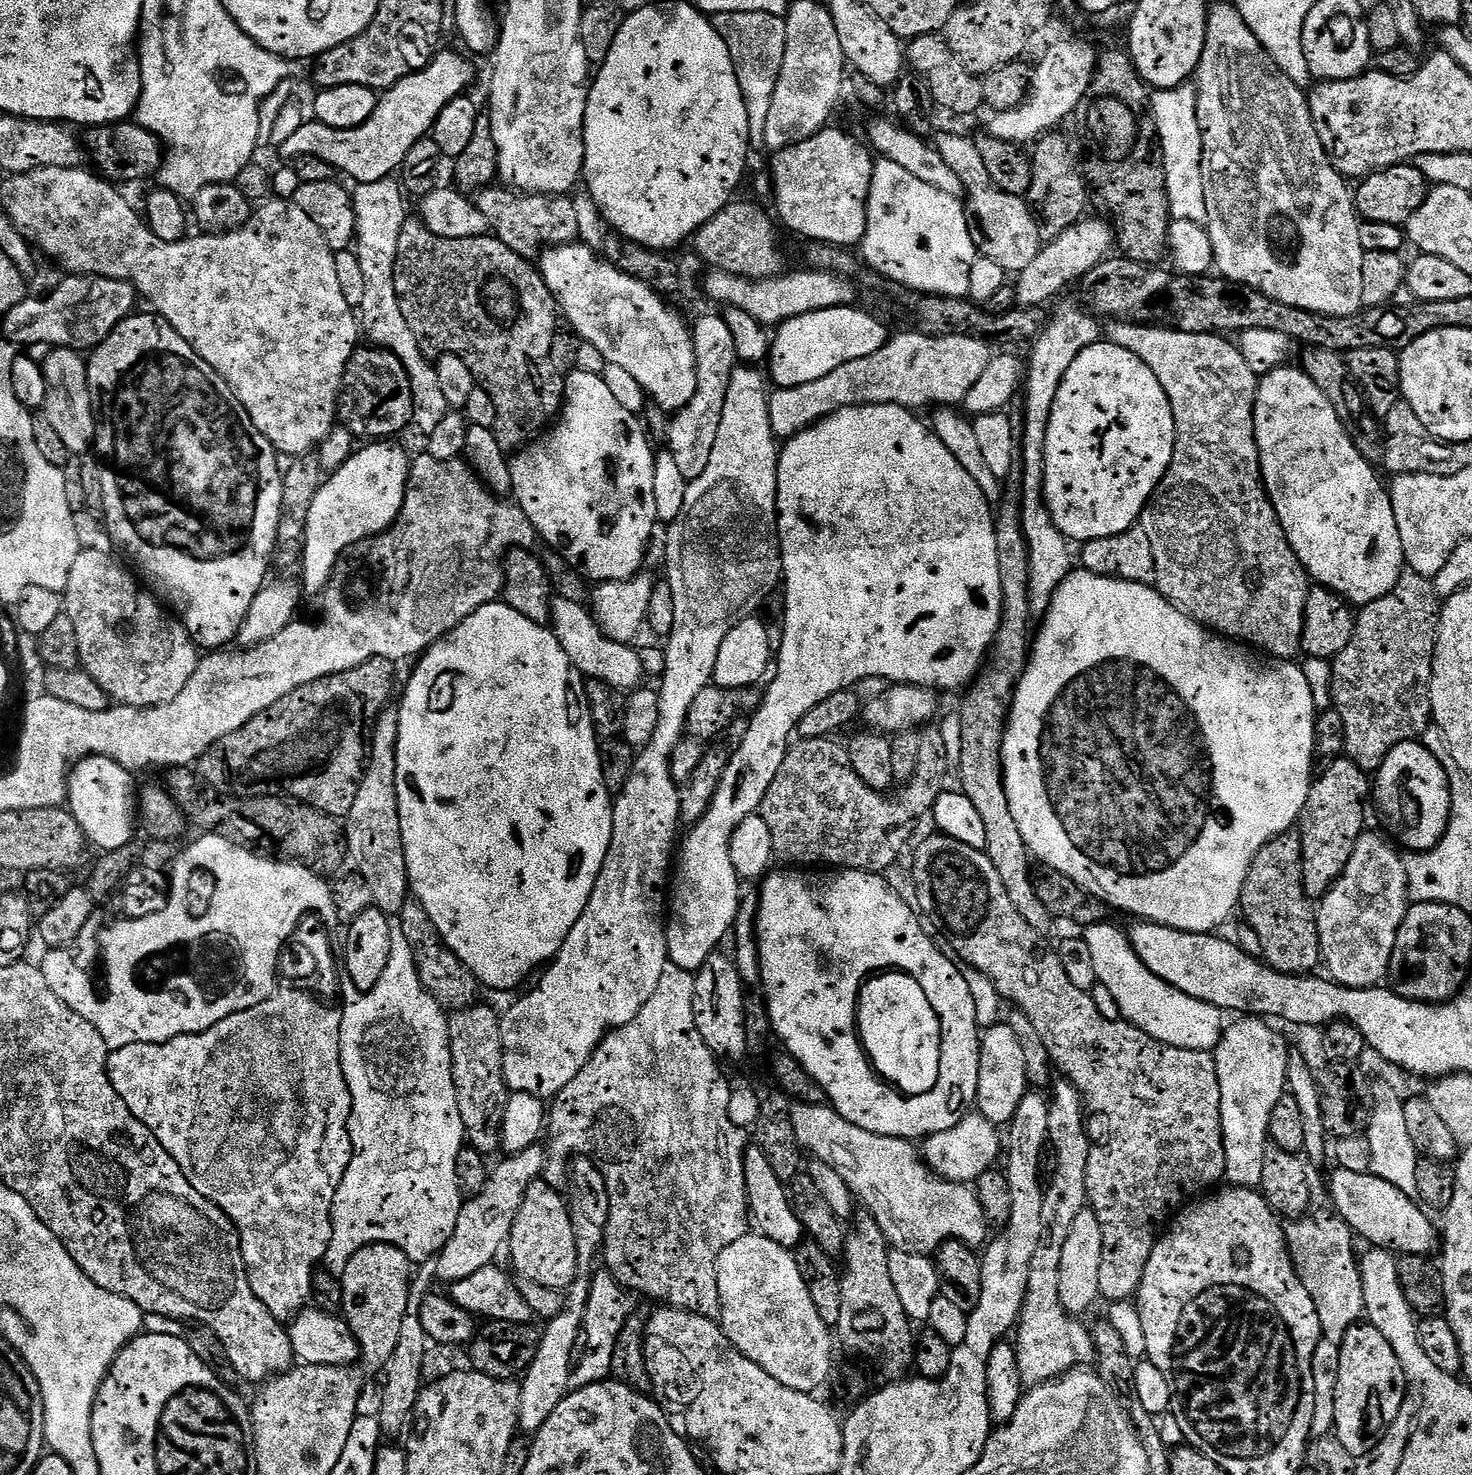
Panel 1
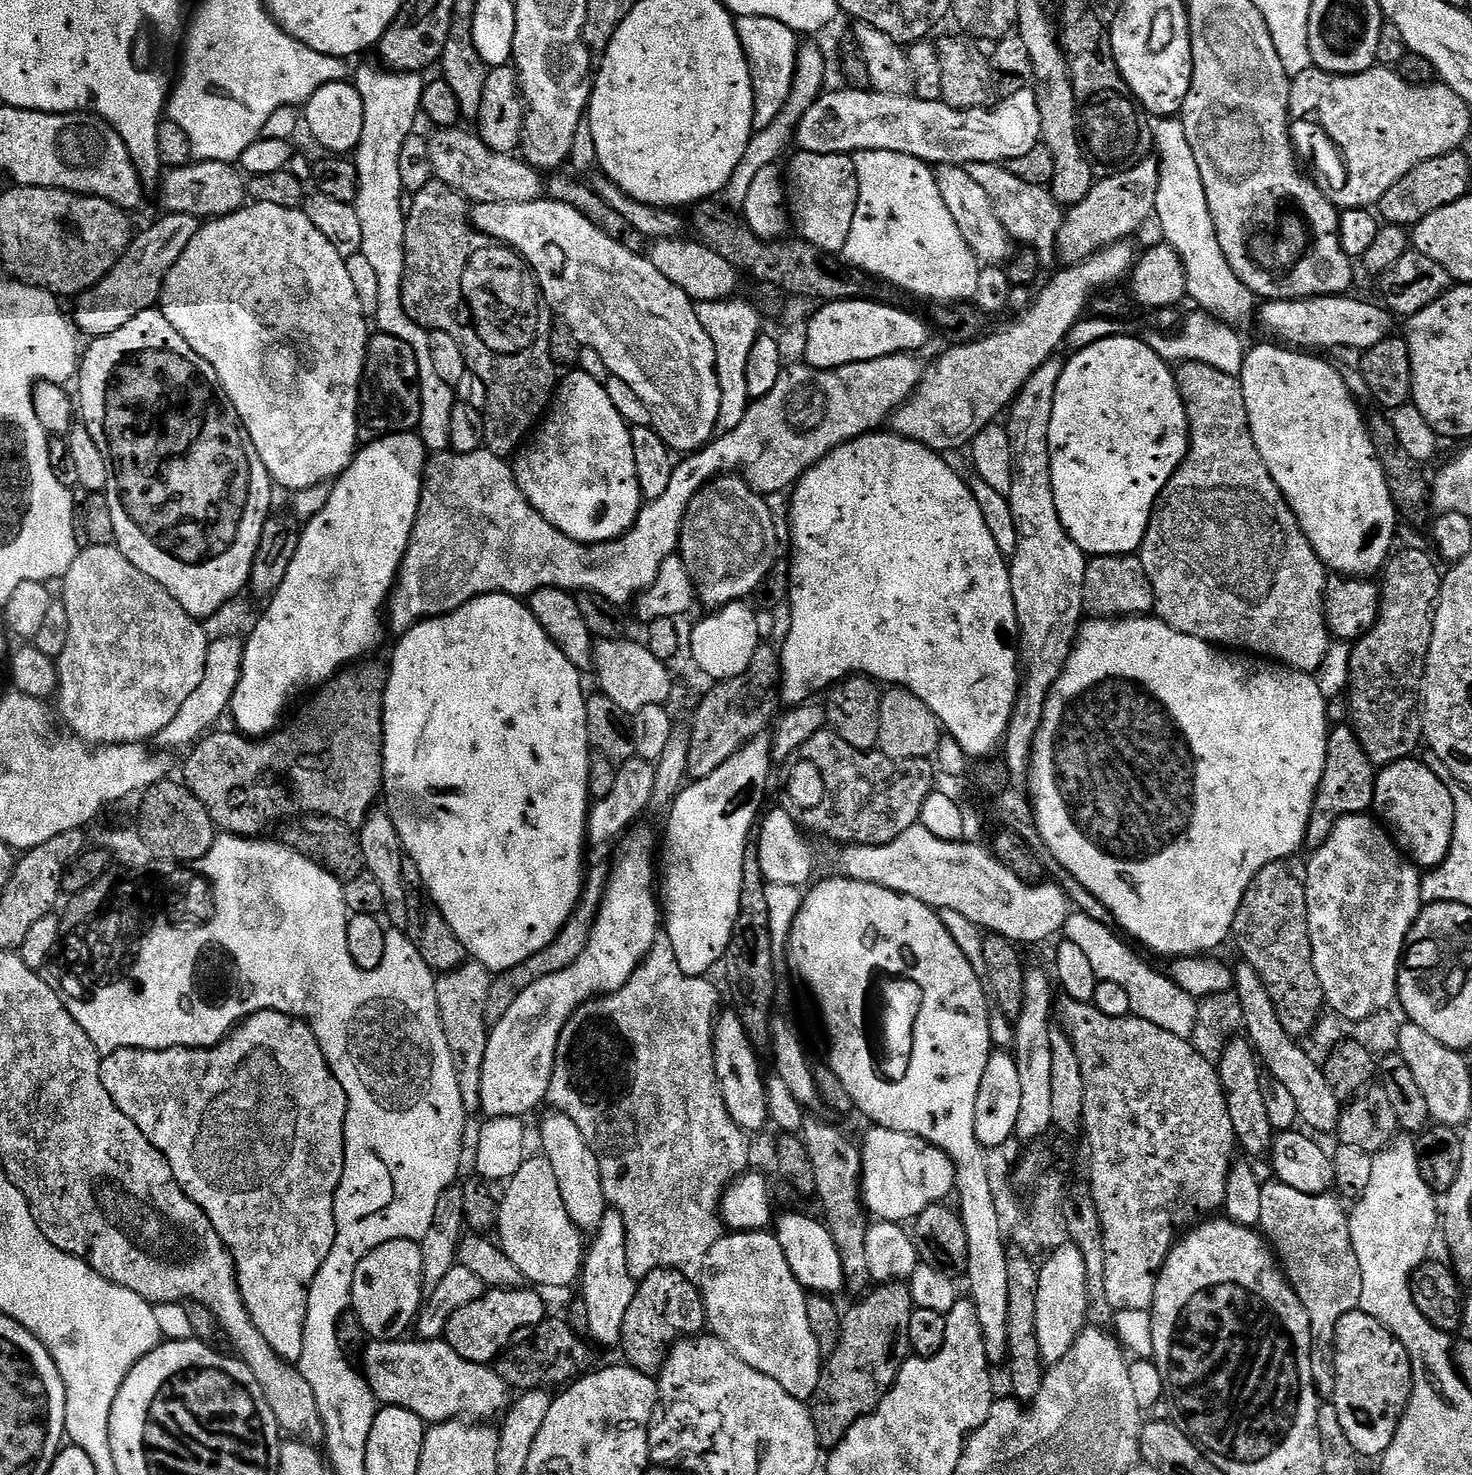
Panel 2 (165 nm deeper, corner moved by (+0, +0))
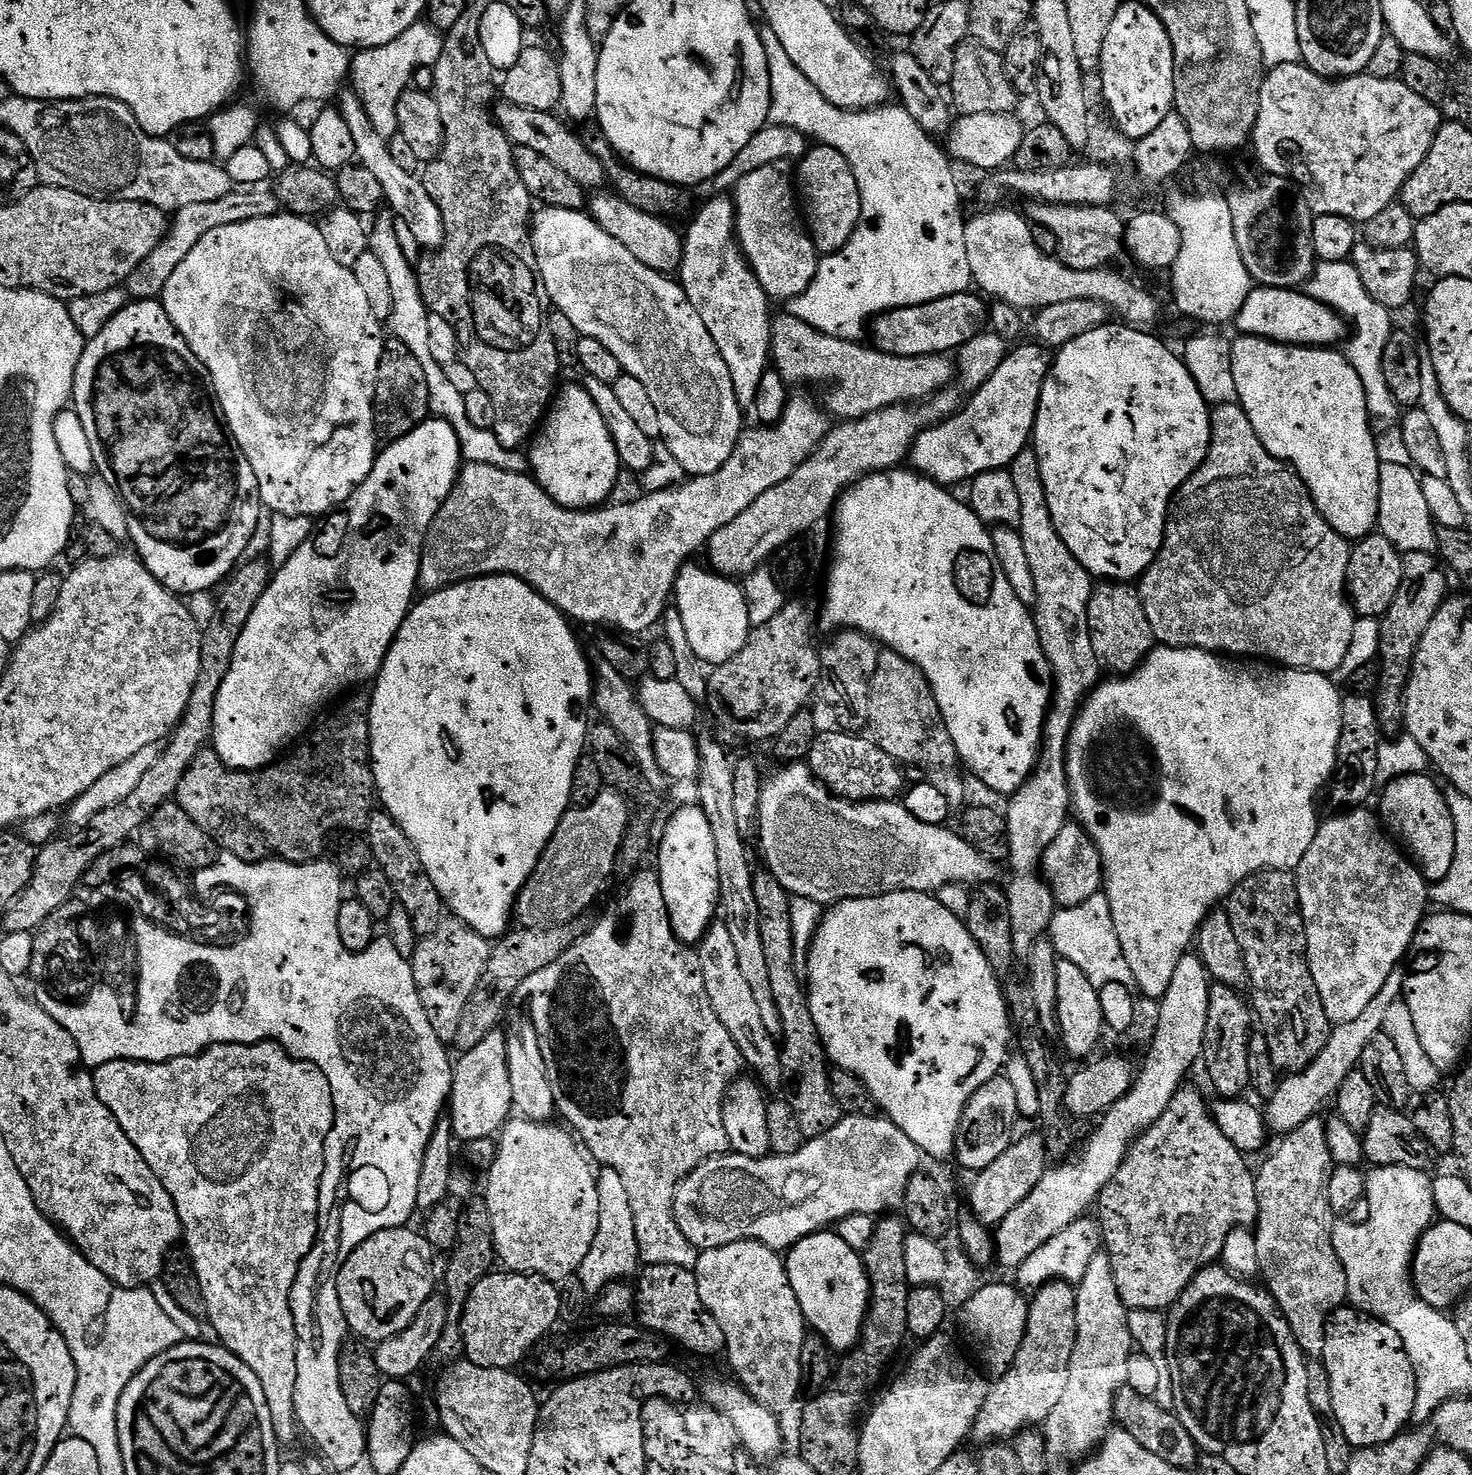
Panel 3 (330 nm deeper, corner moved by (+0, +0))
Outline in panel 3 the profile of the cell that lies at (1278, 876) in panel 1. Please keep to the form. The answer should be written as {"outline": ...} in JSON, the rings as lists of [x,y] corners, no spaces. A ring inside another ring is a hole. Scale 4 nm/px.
{"outline":[[[1269,870],[1247,876],[1228,895],[1226,911],[1230,926],[1234,926],[1234,935],[1238,937],[1238,946],[1242,946],[1242,954],[1246,958],[1250,993],[1252,992],[1250,1007],[1258,1021],[1259,1031],[1264,1033],[1270,1046],[1270,1058],[1276,1071],[1280,1074],[1301,1072],[1303,1068],[1312,1065],[1318,1054],[1322,1054],[1322,1046],[1326,1046],[1333,1025],[1328,1023],[1326,1009],[1322,1006],[1322,994],[1318,994],[1318,986],[1314,986],[1314,974],[1310,974],[1308,943],[1295,875],[1288,870]]]}

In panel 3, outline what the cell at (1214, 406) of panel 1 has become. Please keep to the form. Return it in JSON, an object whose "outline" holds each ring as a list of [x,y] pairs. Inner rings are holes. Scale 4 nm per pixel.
{"outline":[[[1239,403],[1217,404],[1211,409],[1211,413],[1210,450],[1202,466],[1198,466],[1194,475],[1173,496],[1160,552],[1138,581],[1140,601],[1146,610],[1146,618],[1150,618],[1150,630],[1154,630],[1161,645],[1170,648],[1201,648],[1204,652],[1217,654],[1229,652],[1232,656],[1257,656],[1260,659],[1257,661],[1271,662],[1282,668],[1330,674],[1338,670],[1338,666],[1342,666],[1342,658],[1346,658],[1346,649],[1350,646],[1350,637],[1354,635],[1354,626],[1358,619],[1347,594],[1348,567],[1352,553],[1349,541],[1333,530],[1326,518],[1322,518],[1299,476],[1288,465],[1269,454],[1266,446],[1262,446],[1262,438],[1254,434],[1254,426],[1250,426],[1250,418],[1246,418]]]}

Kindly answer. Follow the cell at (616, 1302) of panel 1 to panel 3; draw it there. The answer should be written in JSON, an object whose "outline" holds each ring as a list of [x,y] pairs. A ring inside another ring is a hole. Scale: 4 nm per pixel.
{"outline":[[[601,1167],[596,1172],[596,1185],[600,1211],[598,1234],[594,1234],[594,1246],[590,1246],[590,1254],[586,1254],[578,1273],[578,1279],[588,1294],[598,1294],[606,1286],[635,1277],[642,1264],[638,1234],[634,1230],[634,1210],[630,1210],[630,1194],[626,1194],[626,1186],[618,1170]]]}

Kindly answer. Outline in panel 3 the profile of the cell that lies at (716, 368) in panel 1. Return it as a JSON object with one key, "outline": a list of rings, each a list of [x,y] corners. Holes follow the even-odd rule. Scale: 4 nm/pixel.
{"outline":[[[712,194],[683,238],[684,257],[678,283],[686,298],[690,298],[690,306],[694,306],[702,322],[706,322],[706,330],[710,330],[710,338],[714,338],[714,346],[718,346],[722,362],[726,362],[730,370],[730,382],[734,382],[734,394],[741,409],[751,409],[762,374],[770,368],[774,311],[766,290],[762,290],[762,282],[758,282],[740,247],[733,197]]]}

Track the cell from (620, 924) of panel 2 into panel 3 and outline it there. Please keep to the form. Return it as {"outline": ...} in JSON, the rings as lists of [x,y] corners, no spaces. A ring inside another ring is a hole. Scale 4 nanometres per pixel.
{"outline":[[[503,1031],[486,1034],[474,1050],[463,1053],[452,1069],[450,1117],[453,1134],[460,1142],[492,1138],[503,1129],[513,1115],[508,1069],[508,1038]],[[452,1108],[452,1111],[451,1111]]]}

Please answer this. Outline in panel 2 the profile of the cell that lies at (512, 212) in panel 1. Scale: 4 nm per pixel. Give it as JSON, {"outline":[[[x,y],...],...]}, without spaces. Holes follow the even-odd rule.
{"outline":[[[462,127],[441,128],[427,137],[428,157],[435,179],[450,186],[450,190],[459,192],[465,200],[478,204],[534,202],[545,195],[546,184],[537,169],[515,155],[490,150],[479,134],[472,130],[467,132]]]}

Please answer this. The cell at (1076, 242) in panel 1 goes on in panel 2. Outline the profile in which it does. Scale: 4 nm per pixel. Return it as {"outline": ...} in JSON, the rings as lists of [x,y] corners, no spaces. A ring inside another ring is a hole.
{"outline":[[[1155,159],[1116,170],[1105,180],[1097,179],[1090,194],[1082,202],[1071,205],[1060,227],[1058,256],[1065,265],[1081,264],[1095,252],[1101,252],[1111,244],[1127,241],[1144,223],[1153,219],[1160,185],[1160,165]]]}

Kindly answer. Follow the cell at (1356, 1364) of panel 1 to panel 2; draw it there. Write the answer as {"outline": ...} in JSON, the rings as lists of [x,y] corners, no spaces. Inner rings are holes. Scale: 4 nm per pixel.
{"outline":[[[1359,1310],[1345,1314],[1338,1321],[1338,1330],[1334,1334],[1334,1350],[1336,1351],[1334,1403],[1338,1410],[1338,1418],[1342,1421],[1342,1430],[1346,1430],[1346,1438],[1350,1438],[1354,1450],[1358,1450],[1361,1457],[1383,1457],[1390,1442],[1394,1442],[1394,1434],[1412,1396],[1412,1363],[1408,1351],[1390,1329],[1382,1326],[1382,1322],[1370,1318],[1370,1314]]]}

